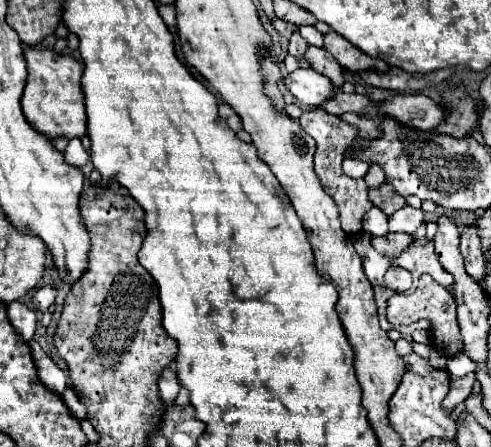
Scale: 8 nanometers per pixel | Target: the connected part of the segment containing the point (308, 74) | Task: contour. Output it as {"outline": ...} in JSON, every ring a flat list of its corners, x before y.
{"outline":[[300,68,284,78,288,90,294,94,298,104,306,106,320,106,322,102,328,102,332,94,336,94,332,88,330,78,324,74,312,70,312,68]]}

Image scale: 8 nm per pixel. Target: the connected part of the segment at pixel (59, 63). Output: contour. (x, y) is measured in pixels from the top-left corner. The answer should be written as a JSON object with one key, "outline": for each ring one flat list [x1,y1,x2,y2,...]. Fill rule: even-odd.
{"outline":[[26,46,24,58,28,64,28,82,22,94,22,110,28,122,50,140,58,136,82,138,86,134,86,110,80,86,82,62,70,54,58,54,52,48,38,46]]}

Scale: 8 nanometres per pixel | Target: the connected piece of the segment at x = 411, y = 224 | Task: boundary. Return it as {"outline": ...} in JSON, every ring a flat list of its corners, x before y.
{"outline":[[404,206,390,216,390,232,412,234,412,232,416,232,416,228,422,222,424,222,424,212,422,210,416,210,412,206]]}

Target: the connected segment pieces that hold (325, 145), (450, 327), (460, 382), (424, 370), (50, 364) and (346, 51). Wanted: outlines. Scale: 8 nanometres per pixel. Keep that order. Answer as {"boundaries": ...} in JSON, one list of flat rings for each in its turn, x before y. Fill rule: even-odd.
{"boundaries":[[[312,108,308,112,304,112,298,120,302,124,302,128,316,140,316,156,314,156,314,164,316,164,316,174,320,178,320,184,324,186,326,194,330,194,334,198,334,202,338,204,340,210,340,222,342,222,342,230,346,234,358,234,362,230,362,216,370,210,372,202,368,198,368,188,364,184,362,178,354,180,350,176,346,176,342,172,342,160,344,160,344,152,346,148,352,144,354,136,356,136,356,128,342,122,338,116,328,114,324,108]],[[428,274,420,276,420,284,418,284,416,292,408,295,396,294,387,302,387,319,390,324,406,326,406,324,412,324,412,322,416,322,420,318,430,320,430,324,432,324,432,328,430,328,432,342,434,344,444,344,446,354,452,356,452,354,462,352,462,336,460,336,458,322,456,322,456,302,454,302,452,294]],[[474,372,462,376,462,378,452,378,450,380,450,390,448,390,448,396,444,398,442,406,444,410,452,412,456,404,460,404,460,400,466,400,466,396,472,392,472,382,474,382]],[[410,354,408,358,406,358,406,366,408,366,408,370,410,372,414,372,414,374,430,374,434,368,428,364,428,360,424,360,422,356,418,356,418,354]],[[34,338,28,344,32,348,32,358,34,358,40,382,44,382,44,386,48,386,48,390,52,390,56,394,62,394,68,386,64,370,56,366,56,362,42,350,42,346]],[[328,32,324,36,324,50,330,52,342,68,350,70,350,72,362,72,362,70,378,70,378,72,386,72,390,66,384,60,378,58,370,58,368,54,364,54,362,50,358,50,356,46,352,46,346,38,342,38,336,32]]]}

